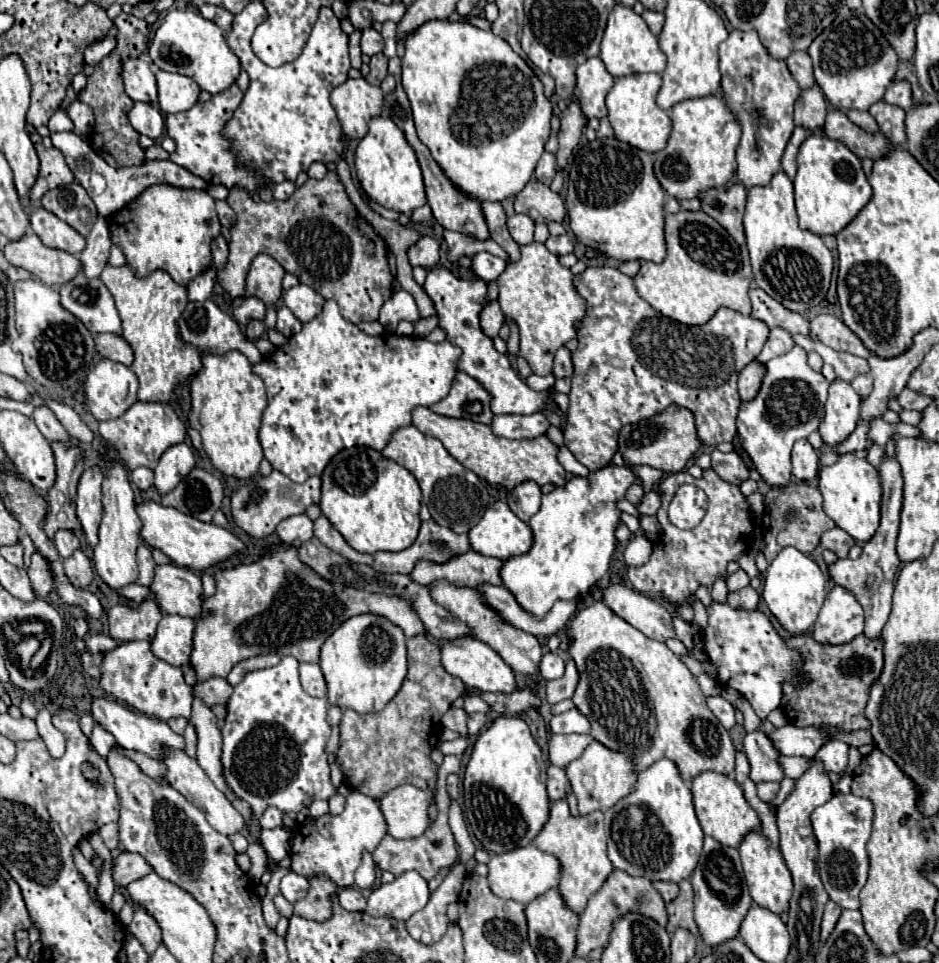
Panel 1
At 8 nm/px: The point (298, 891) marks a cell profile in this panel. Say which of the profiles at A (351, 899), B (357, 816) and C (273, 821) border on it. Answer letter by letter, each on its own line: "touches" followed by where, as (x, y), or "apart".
A: apart
B: touches (300, 874)
C: apart

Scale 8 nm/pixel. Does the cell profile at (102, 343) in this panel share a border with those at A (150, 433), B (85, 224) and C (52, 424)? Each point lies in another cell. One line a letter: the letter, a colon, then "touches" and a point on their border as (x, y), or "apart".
A: apart
B: apart
C: apart

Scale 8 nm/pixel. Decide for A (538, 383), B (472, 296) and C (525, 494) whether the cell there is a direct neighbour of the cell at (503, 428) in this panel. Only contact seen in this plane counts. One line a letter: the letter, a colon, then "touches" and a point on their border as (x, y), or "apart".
A: apart
B: touches (520, 414)
C: apart

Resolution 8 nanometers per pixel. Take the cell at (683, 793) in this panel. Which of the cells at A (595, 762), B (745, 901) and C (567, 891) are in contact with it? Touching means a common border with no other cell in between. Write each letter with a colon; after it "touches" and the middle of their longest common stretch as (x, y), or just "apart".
A: touches (626, 795)
B: touches (699, 857)
C: touches (606, 841)

